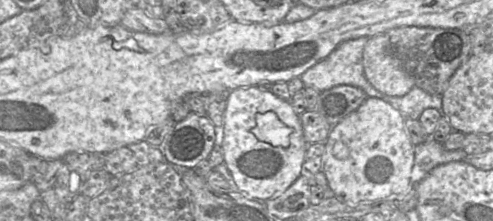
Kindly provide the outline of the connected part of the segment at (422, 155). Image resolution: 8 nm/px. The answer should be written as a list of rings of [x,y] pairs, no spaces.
[[[431,136],[425,142],[414,146],[414,164],[410,176],[410,184],[417,184],[438,165],[452,161],[465,160],[467,157],[463,149],[447,150],[442,143]]]

